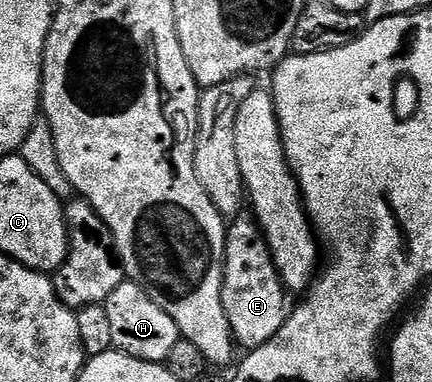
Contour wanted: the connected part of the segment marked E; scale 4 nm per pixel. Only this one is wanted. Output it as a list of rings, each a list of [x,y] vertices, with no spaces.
[[[243,217],[230,219],[227,226],[221,304],[225,308],[225,316],[229,320],[236,343],[242,349],[244,346],[244,351],[250,352],[261,348],[261,344],[273,340],[273,336],[281,332],[289,313],[289,291],[279,278],[275,261],[269,252],[269,244],[259,223],[254,217]]]

